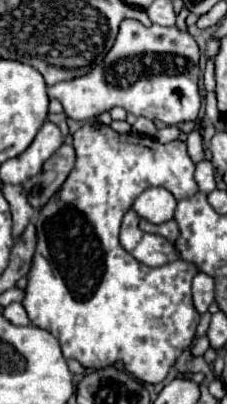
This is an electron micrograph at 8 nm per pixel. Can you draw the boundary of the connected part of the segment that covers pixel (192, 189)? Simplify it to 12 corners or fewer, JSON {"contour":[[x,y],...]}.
{"contour":[[104,123],[38,213],[22,305],[86,369],[162,383],[200,315],[186,261],[120,245],[198,193],[184,141]]}

